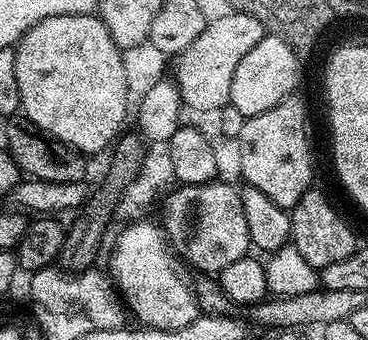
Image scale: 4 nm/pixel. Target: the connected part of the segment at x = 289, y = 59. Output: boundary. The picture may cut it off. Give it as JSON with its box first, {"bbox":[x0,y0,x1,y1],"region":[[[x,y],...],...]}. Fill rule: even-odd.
{"bbox":[230,33,299,119],"region":[[[268,33],[245,56],[241,56],[241,64],[237,64],[237,72],[233,72],[231,85],[230,109],[243,114],[244,119],[257,116],[261,112],[269,112],[281,100],[292,97],[299,86],[299,58],[296,49],[275,34]]]}

